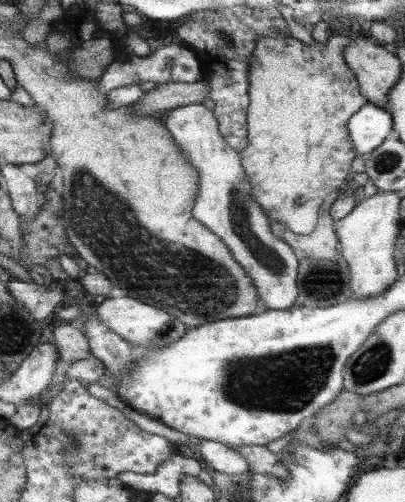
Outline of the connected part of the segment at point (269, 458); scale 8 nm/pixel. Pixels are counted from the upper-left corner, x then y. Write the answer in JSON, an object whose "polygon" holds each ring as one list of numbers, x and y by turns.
{"polygon":[[227,444,227,447,239,451,247,460,247,465,253,473,279,477,279,479,285,479,289,473,287,468,279,462,279,455,267,449,266,446,229,446]]}

